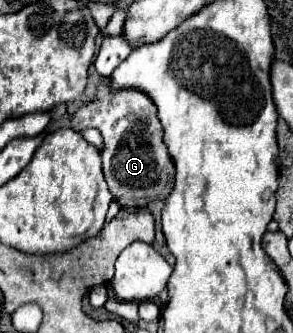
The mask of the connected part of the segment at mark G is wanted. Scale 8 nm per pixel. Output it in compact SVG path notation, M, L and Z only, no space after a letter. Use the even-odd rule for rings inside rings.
M101 77L95 99L87 105L81 105L71 115L71 129L87 129L95 127L103 135L103 173L105 181L111 189L113 199L125 209L133 209L133 201L167 201L173 191L175 167L169 151L165 149L161 121L157 117L157 107L151 97L145 97L139 89L117 89L113 93L109 89L109 77Z

